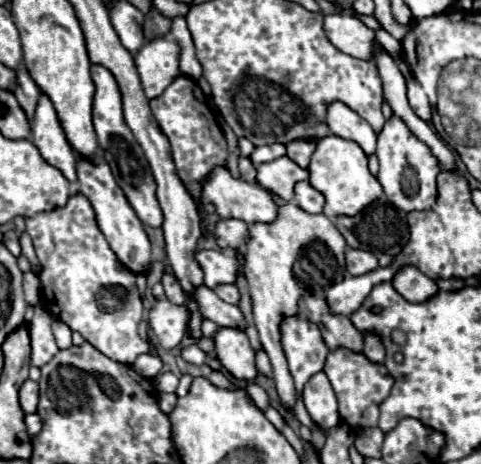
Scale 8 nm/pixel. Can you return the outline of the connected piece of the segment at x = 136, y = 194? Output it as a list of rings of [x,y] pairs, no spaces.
[[[91,65],[91,79],[95,83],[93,127],[95,127],[95,133],[97,133],[99,147],[101,147],[101,157],[111,167],[111,173],[113,173],[117,185],[123,189],[129,205],[135,209],[135,213],[143,221],[143,225],[161,227],[163,213],[161,213],[161,207],[159,207],[157,195],[155,195],[157,185],[153,181],[153,173],[149,169],[149,163],[145,161],[141,145],[135,141],[131,129],[127,127],[127,123],[123,119],[121,91],[117,89],[117,81],[113,81],[113,75],[103,65]]]

